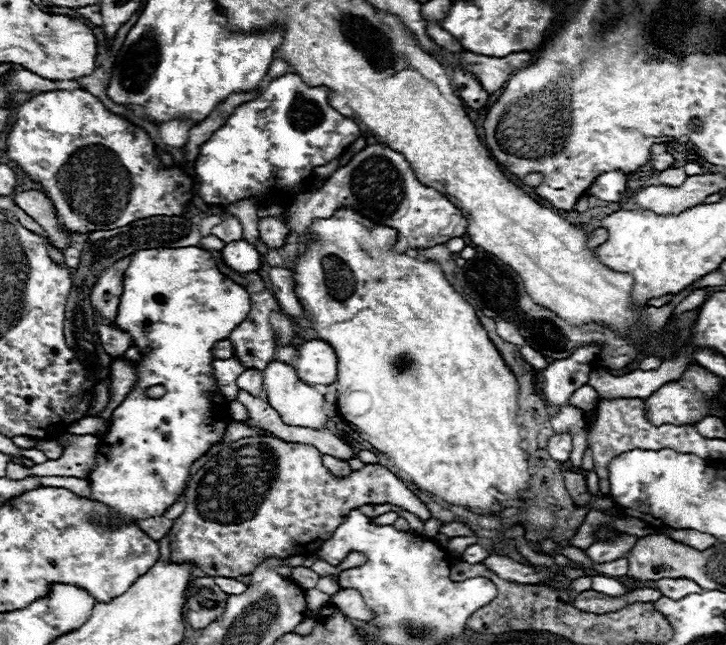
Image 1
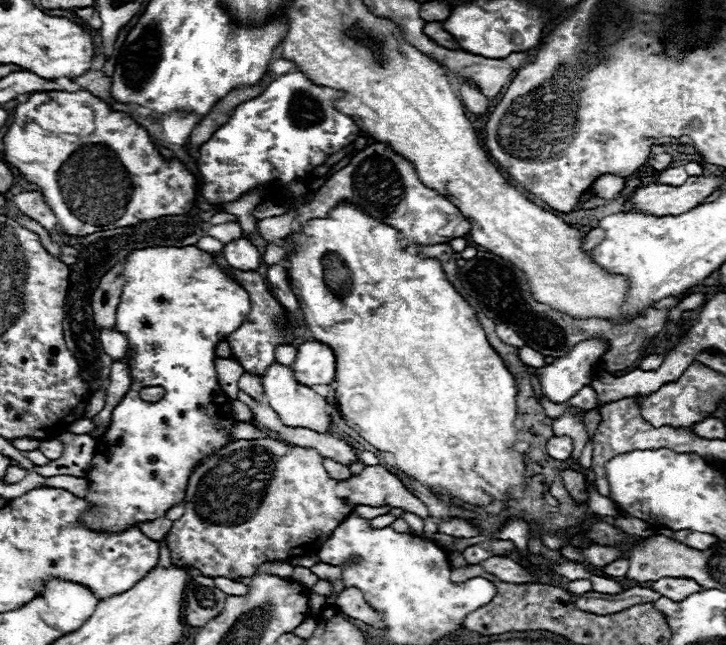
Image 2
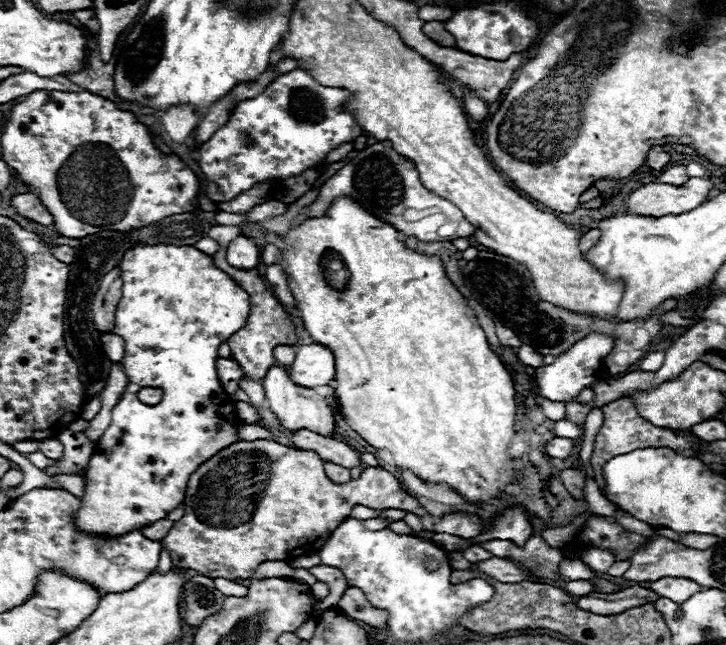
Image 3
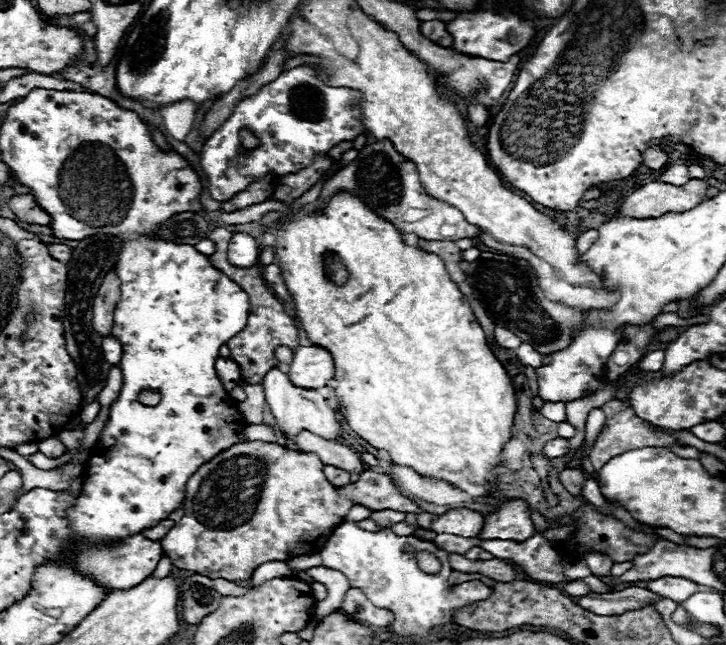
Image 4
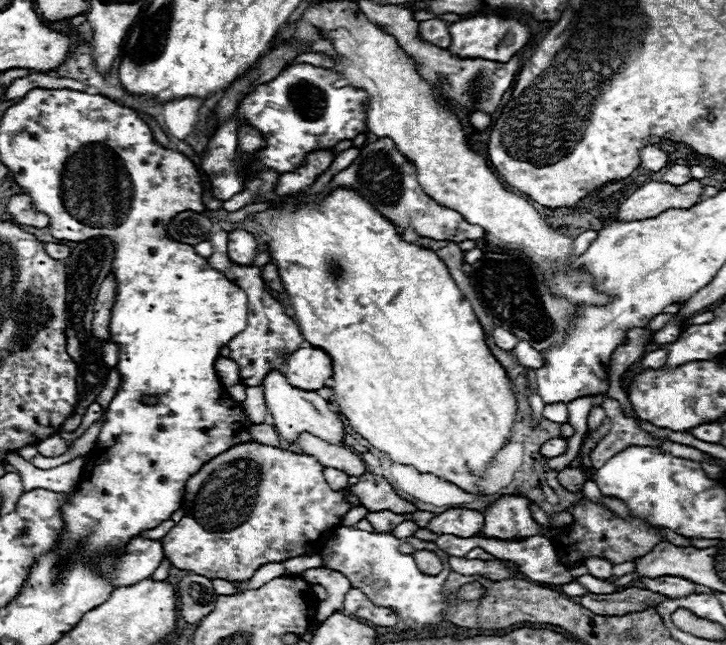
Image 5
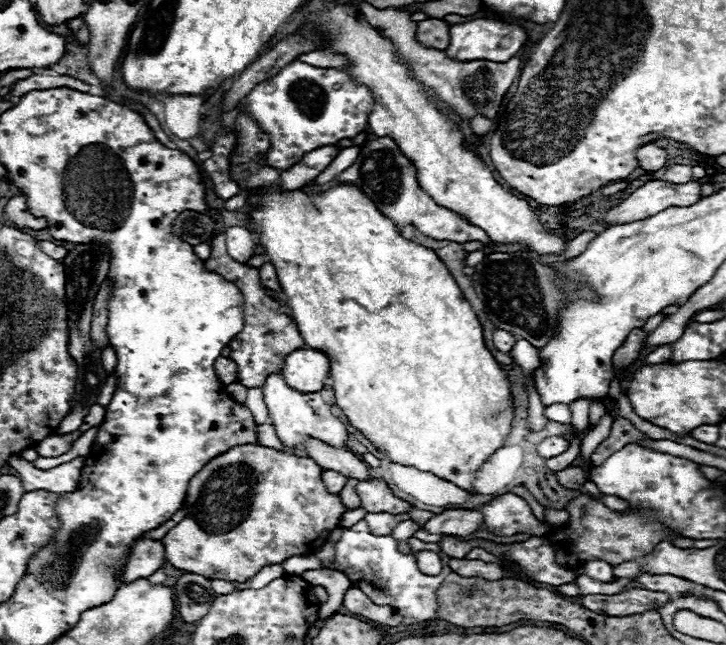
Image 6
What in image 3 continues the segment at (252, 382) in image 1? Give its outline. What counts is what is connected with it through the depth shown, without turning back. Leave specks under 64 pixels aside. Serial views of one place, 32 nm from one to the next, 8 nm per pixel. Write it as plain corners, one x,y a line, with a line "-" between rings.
242,378
242,382
244,382
244,384
240,384
240,388
248,394
250,402
252,402
254,406
262,406
262,404
264,404
264,388
262,388
262,384
248,384
248,382
252,382
252,380
248,380
248,378

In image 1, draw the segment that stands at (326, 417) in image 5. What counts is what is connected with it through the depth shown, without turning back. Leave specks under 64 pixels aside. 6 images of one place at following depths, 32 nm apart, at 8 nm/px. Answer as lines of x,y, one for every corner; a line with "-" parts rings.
272,360
262,372
262,380
264,380
264,394
270,400
270,406
280,414
280,418
286,424
306,426
306,428
324,428
328,420
324,412
324,396
318,394
314,386
302,382
294,366
284,364
280,360

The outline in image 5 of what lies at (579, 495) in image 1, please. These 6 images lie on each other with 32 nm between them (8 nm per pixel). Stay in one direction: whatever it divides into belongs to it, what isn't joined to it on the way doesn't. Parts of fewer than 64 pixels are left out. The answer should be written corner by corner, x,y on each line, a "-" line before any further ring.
564,468
562,472
558,472
558,480
560,484
570,490
570,492
580,492
582,484
588,480
586,472
580,468

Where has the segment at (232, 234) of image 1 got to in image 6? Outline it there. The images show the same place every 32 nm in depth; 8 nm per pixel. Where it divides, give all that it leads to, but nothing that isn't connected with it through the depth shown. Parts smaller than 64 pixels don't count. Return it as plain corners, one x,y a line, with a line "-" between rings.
224,232
212,238
212,254
206,260
206,268
222,274
226,280
236,284
240,292
246,296
246,328
230,340
230,358
238,366
238,382
246,388
258,388
264,384
266,376
272,372
280,372
284,366
284,356
302,348
304,340
290,316
282,312
282,306
266,294
266,288
260,284
258,268
248,268
232,260
226,252
226,236

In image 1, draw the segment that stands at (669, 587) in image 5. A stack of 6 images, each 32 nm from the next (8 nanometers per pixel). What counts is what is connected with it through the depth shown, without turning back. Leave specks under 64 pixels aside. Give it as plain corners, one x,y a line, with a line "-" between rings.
658,580
656,582
656,588
672,598
672,600
678,600
678,598
684,598
686,594
698,594
698,592
704,592
698,584
694,584
694,580

